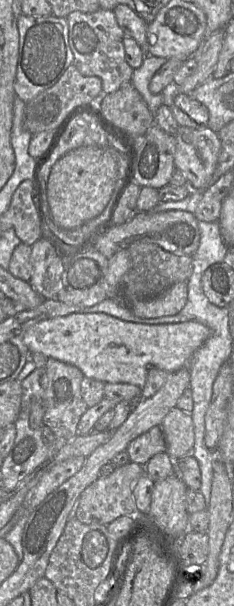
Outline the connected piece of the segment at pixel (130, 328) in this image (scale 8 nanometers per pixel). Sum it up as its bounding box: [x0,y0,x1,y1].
[23,313,210,388]

